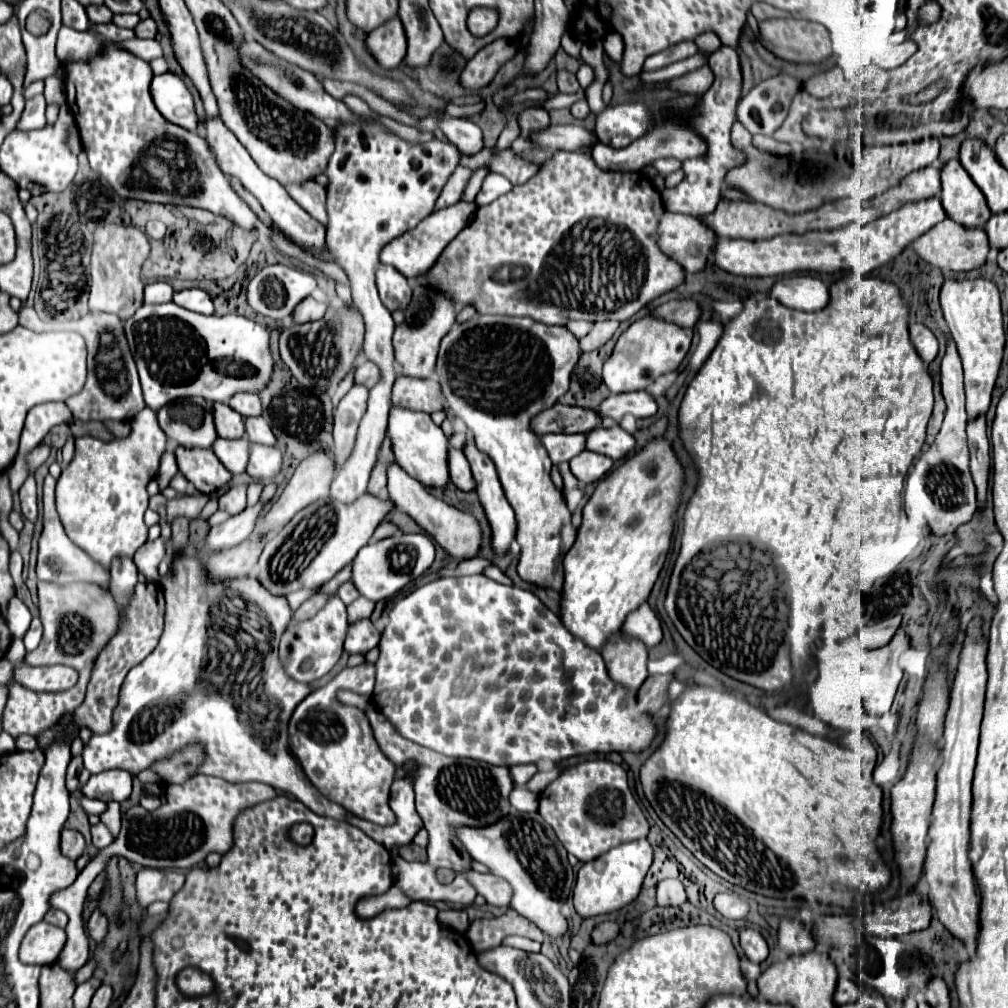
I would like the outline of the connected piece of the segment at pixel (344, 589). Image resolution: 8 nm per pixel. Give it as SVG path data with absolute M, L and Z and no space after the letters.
M348 580L348 582L344 582L340 588L338 588L338 592L336 592L338 596L340 596L340 600L344 602L344 604L350 604L350 602L354 602L360 594L358 594L358 590L356 590L356 586L352 584L352 580Z

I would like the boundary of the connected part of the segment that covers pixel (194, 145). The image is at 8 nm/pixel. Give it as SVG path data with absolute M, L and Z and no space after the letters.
M108 48L104 54L100 54L90 62L66 64L66 100L80 128L82 144L88 154L90 166L96 172L100 172L114 188L114 192L118 192L122 198L204 208L210 210L212 214L232 220L244 230L254 230L260 224L260 218L232 190L230 178L224 176L218 164L214 162L214 154L210 154L206 140L196 132L188 132L182 130L180 126L166 122L166 118L162 118L162 114L156 110L150 98L152 76L154 74L148 62L118 48Z

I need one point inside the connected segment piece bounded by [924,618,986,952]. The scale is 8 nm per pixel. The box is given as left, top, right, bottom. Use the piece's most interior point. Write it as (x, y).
(953, 891)

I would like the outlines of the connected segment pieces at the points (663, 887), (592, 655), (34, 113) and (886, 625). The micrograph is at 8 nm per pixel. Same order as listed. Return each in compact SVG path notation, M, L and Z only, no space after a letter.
M664 880L658 884L658 906L682 906L686 902L684 886L678 880Z
M458 576L458 578L438 578L414 590L410 596L396 602L390 612L390 622L380 640L380 658L376 662L376 688L372 694L374 706L390 718L398 732L434 752L454 756L454 758L474 758L490 762L496 766L514 766L528 764L538 760L560 762L572 756L584 754L610 754L610 752L642 752L656 738L658 730L652 722L652 716L642 712L636 702L636 692L628 690L622 684L616 684L608 672L606 664L598 650L586 646L580 638L572 636L560 618L548 610L530 590L520 590L516 586L498 584L486 576Z
M38 94L38 96L32 96L28 102L26 102L26 108L16 124L18 130L22 132L28 132L28 130L36 130L36 128L44 128L46 126L46 100L44 100L44 94Z
M900 616L882 620L874 626L868 626L860 632L860 648L870 650L870 648L880 648L886 646L890 642L890 638L896 634L896 630L900 628Z

